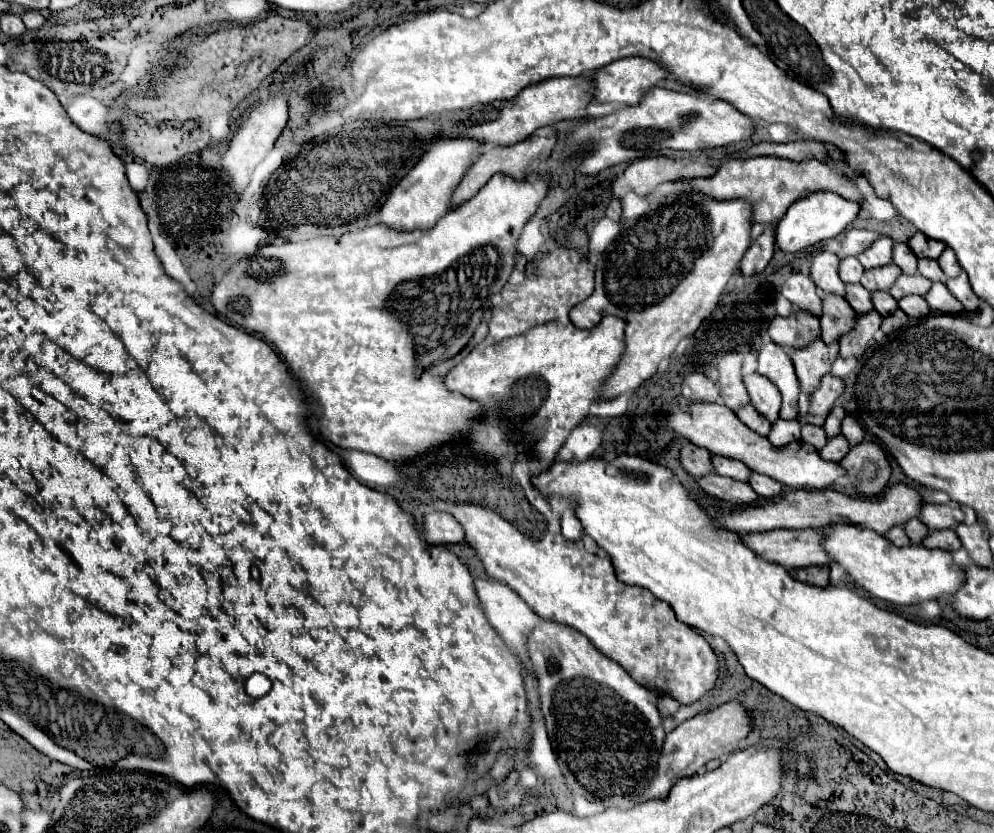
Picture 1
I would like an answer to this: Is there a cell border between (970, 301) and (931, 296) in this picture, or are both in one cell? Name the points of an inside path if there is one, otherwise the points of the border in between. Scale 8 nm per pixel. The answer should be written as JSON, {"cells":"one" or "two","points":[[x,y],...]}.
{"cells":"two","points":[[946,283],[951,294],[963,304],[966,314]]}

